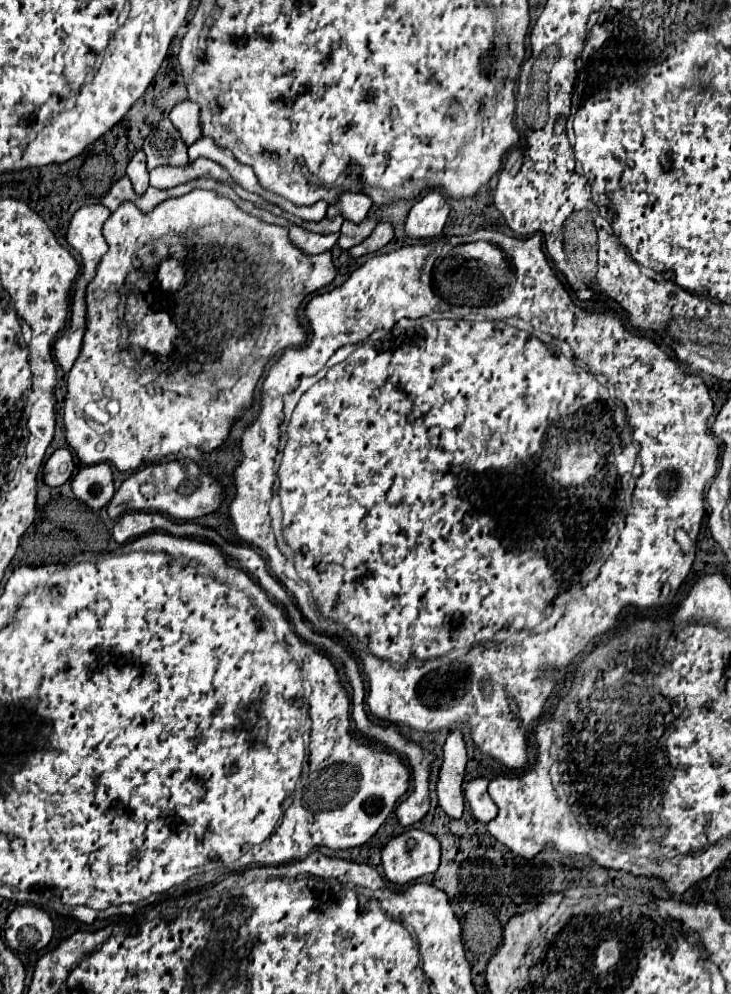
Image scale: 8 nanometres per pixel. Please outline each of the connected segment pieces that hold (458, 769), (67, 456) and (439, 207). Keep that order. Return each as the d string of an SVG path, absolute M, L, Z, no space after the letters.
M456 729L448 735L444 745L444 763L436 785L440 807L454 819L460 819L464 811L464 767L466 767L466 745L462 731Z
M58 449L54 455L46 461L42 471L42 481L50 487L64 485L74 471L74 457L68 449Z
M430 191L410 209L406 219L406 233L414 239L436 237L442 233L448 213L450 205L446 203L444 195L438 191Z

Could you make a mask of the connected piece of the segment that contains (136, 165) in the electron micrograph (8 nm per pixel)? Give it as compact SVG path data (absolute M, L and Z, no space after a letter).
M136 151L136 155L132 155L130 163L128 163L128 169L126 169L130 181L132 181L132 187L136 193L144 193L148 189L148 169L146 169L146 155L144 151Z

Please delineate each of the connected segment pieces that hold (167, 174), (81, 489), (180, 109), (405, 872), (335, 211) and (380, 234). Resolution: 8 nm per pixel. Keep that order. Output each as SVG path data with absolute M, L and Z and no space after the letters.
M196 159L196 163L188 163L184 167L156 167L150 171L150 185L156 189L170 189L202 175L210 175L218 181L226 181L230 187L236 185L232 183L228 171L224 171L224 167L220 167L218 163L212 163L212 159Z
M98 463L80 469L78 475L72 479L72 491L76 499L86 503L90 509L104 509L114 497L110 465Z
M190 99L180 101L170 111L170 119L172 119L174 127L182 133L182 139L184 139L186 145L192 145L202 135L202 127L200 127L200 105L198 103L192 103Z
M410 829L382 849L384 875L394 885L412 883L436 873L440 865L440 843L426 831Z
M346 193L346 195L340 195L338 201L330 203L328 205L328 217L336 217L336 215L342 215L344 219L350 219L354 223L360 223L368 211L372 207L372 199L364 193Z
M380 221L380 223L376 225L376 229L374 229L360 245L356 245L356 247L350 249L350 255L352 255L352 257L362 257L362 255L366 255L366 253L374 253L374 251L382 249L392 237L394 237L394 227L392 227L392 223Z

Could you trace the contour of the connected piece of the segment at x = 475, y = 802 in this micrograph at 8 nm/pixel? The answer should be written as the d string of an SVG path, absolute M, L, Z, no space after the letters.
M476 777L466 785L466 799L470 803L470 809L478 821L492 821L498 815L498 807L490 799L488 791L488 779L486 777Z

